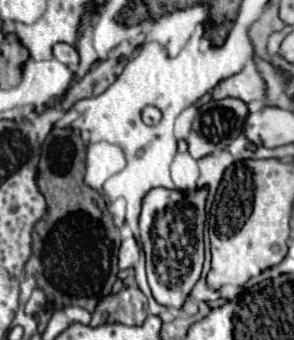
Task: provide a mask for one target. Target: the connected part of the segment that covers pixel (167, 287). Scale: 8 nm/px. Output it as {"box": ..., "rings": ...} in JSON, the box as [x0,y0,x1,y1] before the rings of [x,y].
{"box":[139,187,207,307],"rings":[[[207,187],[193,193],[173,189],[151,189],[143,197],[139,213],[141,241],[151,241],[143,247],[147,257],[147,281],[157,303],[165,307],[181,307],[193,285],[201,277],[203,267],[203,227],[205,227]]]}

